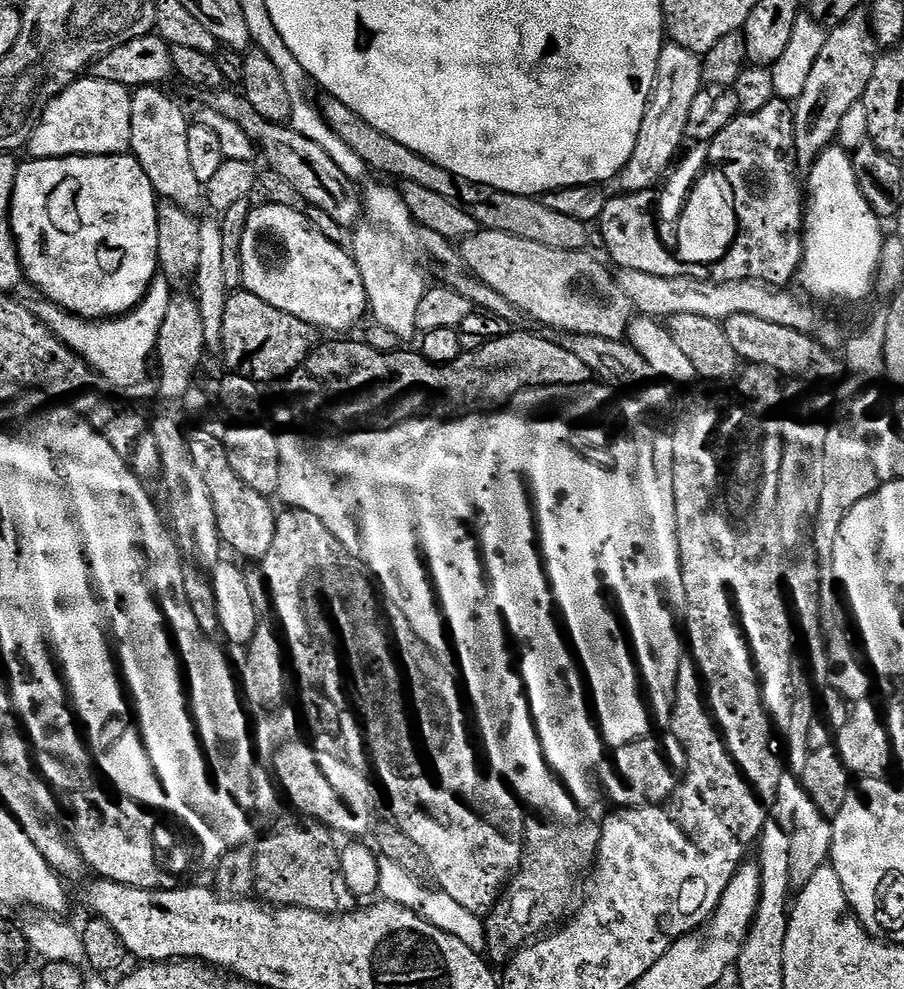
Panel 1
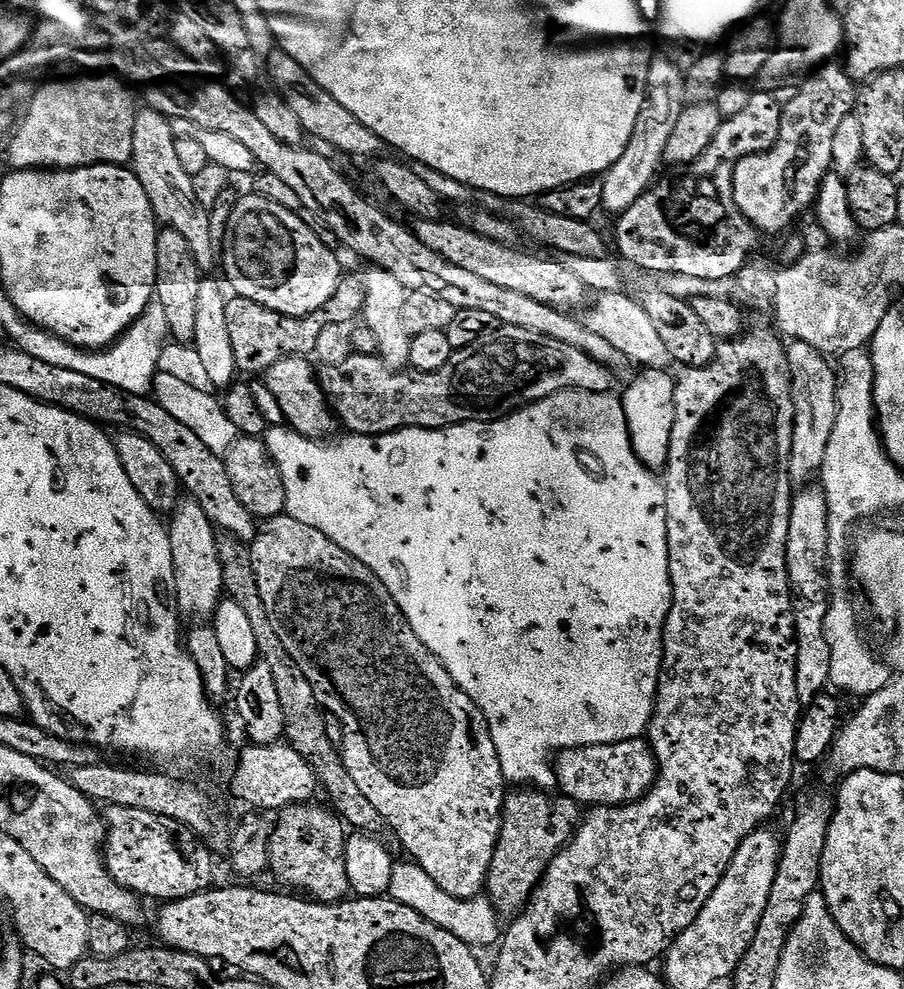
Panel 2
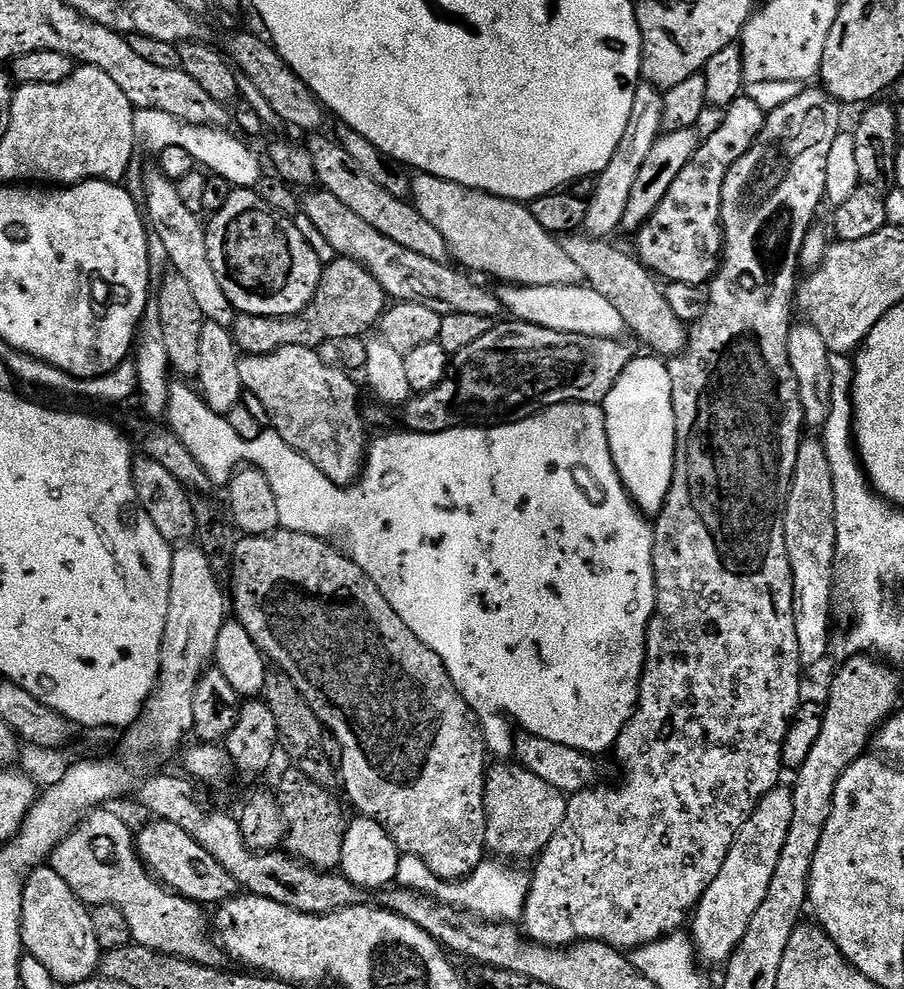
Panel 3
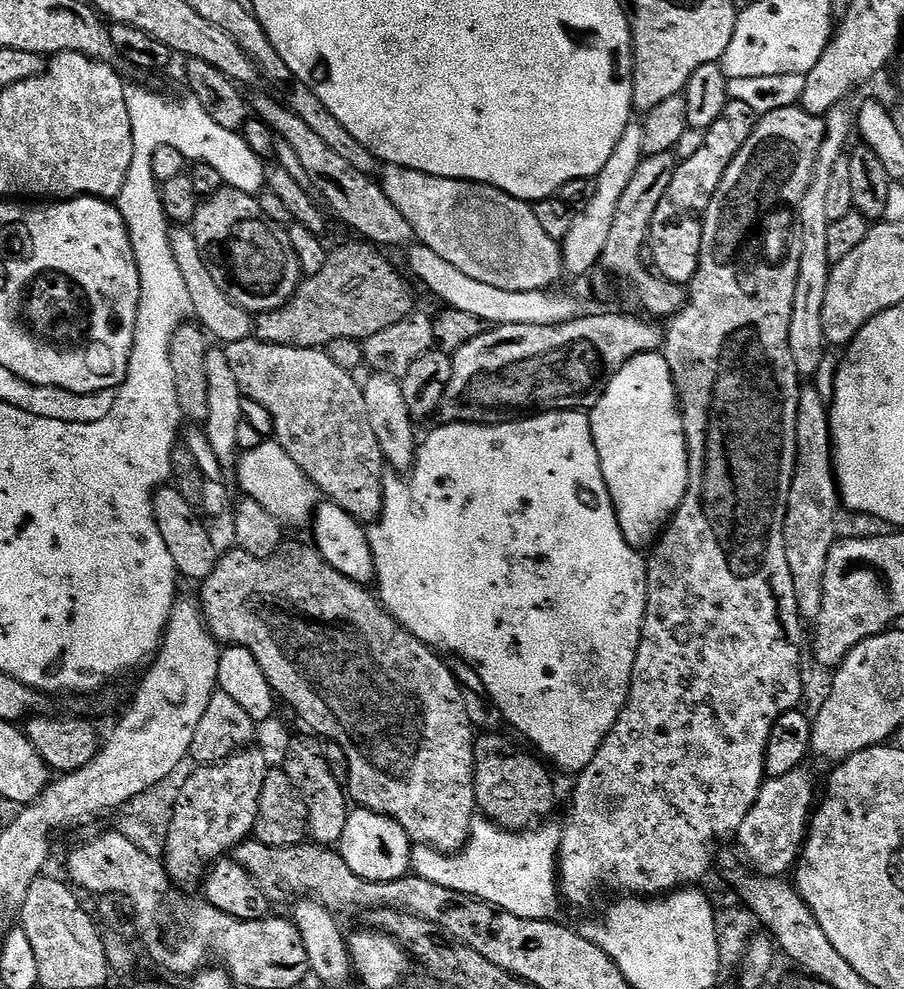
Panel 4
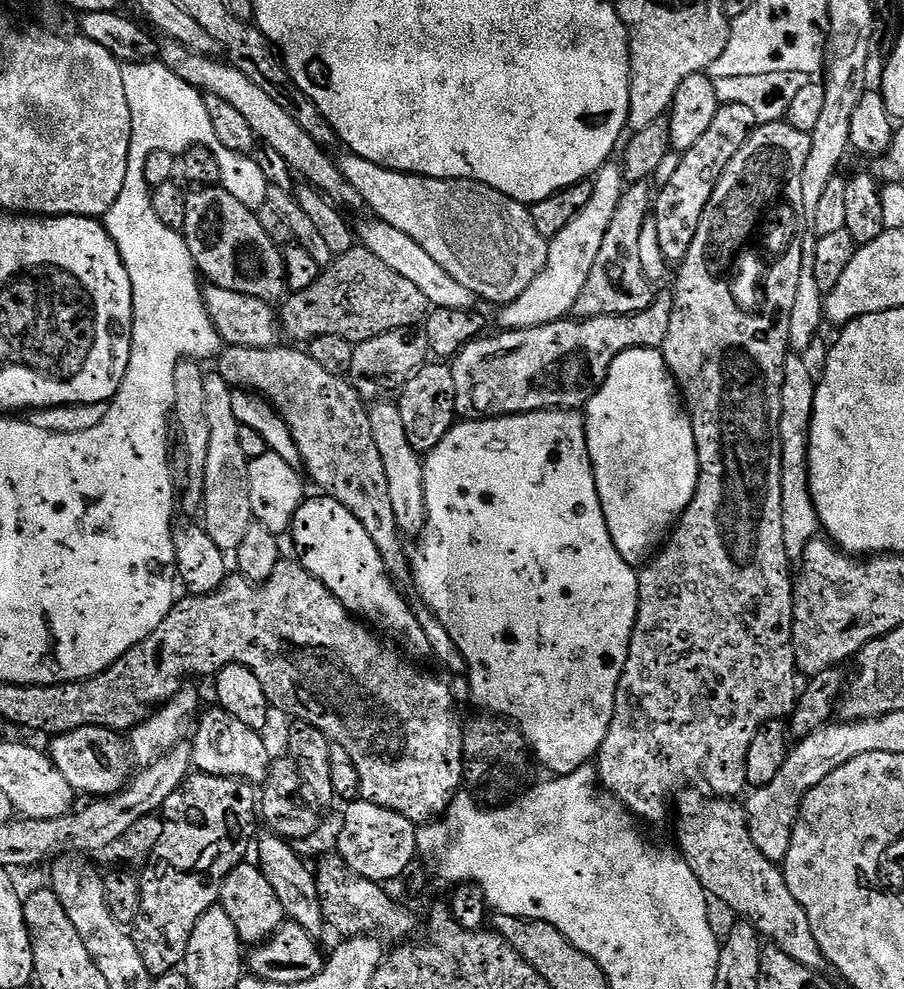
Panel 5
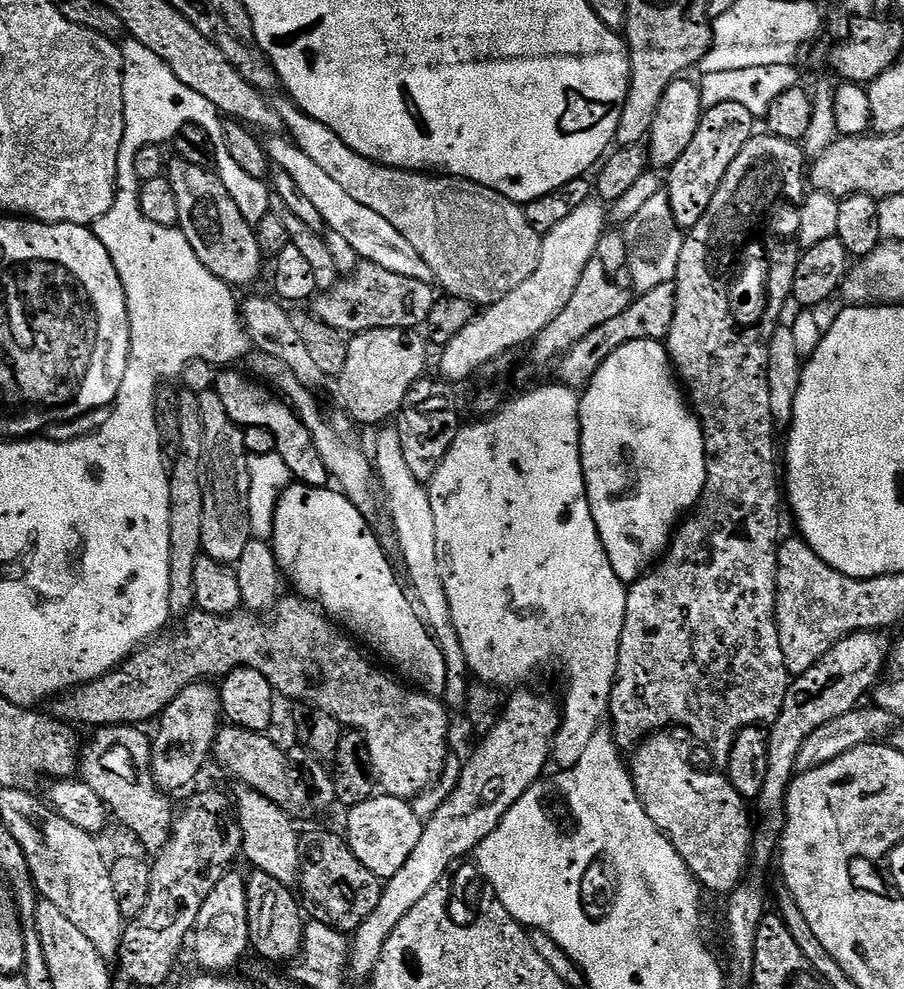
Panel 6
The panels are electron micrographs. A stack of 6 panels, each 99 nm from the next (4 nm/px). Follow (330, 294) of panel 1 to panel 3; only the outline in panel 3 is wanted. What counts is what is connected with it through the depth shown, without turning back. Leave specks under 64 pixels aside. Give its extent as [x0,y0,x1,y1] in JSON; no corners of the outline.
[204,187,325,316]

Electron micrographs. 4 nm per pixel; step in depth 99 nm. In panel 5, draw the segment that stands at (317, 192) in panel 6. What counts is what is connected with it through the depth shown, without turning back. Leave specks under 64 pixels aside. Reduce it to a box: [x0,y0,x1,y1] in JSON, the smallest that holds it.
[356,218,478,309]

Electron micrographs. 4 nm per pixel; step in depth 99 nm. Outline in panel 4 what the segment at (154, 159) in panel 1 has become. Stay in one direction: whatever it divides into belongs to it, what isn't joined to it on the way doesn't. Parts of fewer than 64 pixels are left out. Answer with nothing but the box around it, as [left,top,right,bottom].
[168,227,254,346]

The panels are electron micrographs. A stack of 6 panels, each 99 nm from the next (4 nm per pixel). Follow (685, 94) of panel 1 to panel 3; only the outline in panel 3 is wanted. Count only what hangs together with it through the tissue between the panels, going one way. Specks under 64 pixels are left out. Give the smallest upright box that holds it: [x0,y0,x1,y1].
[584,82,665,238]

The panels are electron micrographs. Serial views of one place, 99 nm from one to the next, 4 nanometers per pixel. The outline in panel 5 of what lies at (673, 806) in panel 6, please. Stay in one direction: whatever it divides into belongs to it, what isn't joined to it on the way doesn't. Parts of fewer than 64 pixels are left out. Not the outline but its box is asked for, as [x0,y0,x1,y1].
[674,791,824,972]

